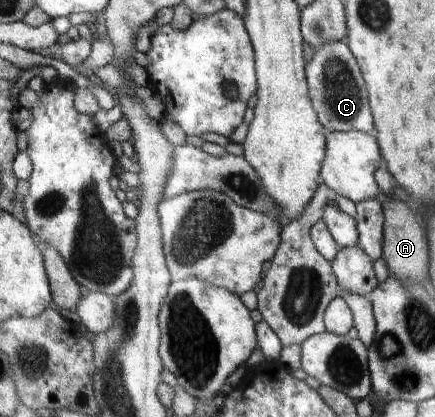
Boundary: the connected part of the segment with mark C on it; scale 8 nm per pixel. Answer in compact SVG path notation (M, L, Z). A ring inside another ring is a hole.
M332 41L315 49L307 60L307 83L310 84L310 96L313 108L327 131L363 131L374 135L373 112L370 110L369 92L357 60L346 42Z

